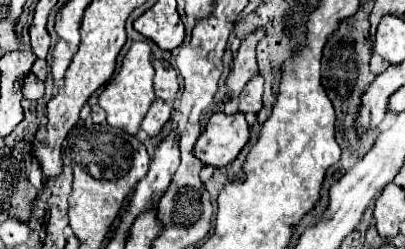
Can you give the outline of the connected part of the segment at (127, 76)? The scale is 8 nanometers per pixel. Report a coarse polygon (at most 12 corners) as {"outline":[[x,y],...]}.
{"outline":[[133,42],[99,94],[107,124],[137,134],[155,92],[147,42]]}

